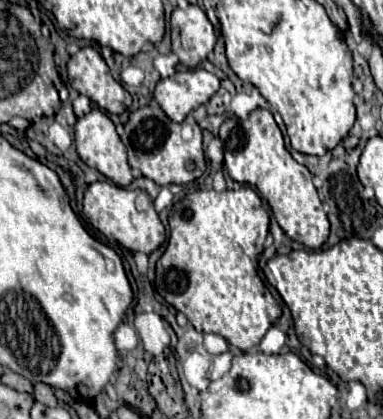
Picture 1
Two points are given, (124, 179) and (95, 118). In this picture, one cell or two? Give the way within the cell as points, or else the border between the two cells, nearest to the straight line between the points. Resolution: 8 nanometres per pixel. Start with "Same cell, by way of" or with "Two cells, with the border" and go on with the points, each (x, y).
Same cell, by way of (124, 173), (108, 129)

